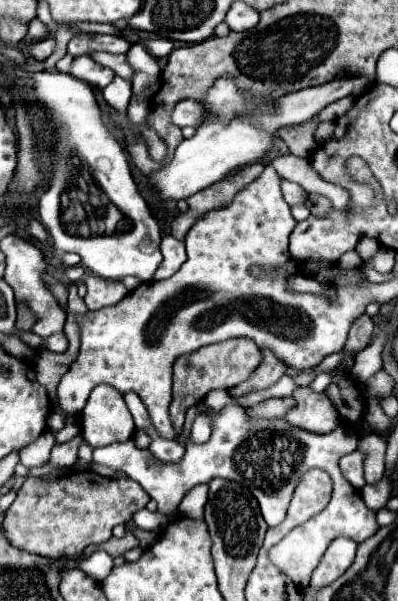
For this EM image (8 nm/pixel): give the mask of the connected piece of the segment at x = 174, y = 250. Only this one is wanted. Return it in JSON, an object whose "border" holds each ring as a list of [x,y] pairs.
{"border":[[[164,236],[161,241],[160,250],[164,260],[160,264],[160,268],[154,274],[154,280],[160,281],[164,278],[170,278],[174,272],[178,272],[178,268],[184,264],[186,260],[186,252],[184,252],[184,242],[176,240],[174,236]]]}

